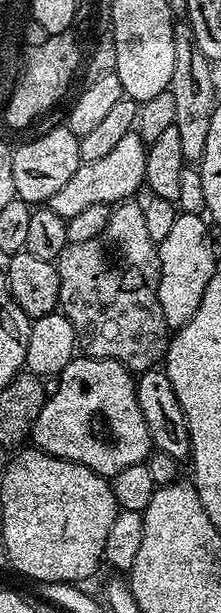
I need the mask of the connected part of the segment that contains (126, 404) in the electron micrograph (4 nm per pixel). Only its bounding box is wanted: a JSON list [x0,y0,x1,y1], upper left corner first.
[31,354,154,478]

